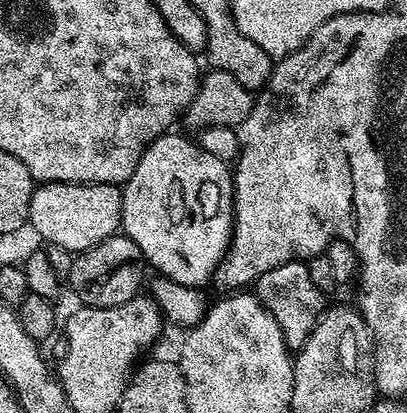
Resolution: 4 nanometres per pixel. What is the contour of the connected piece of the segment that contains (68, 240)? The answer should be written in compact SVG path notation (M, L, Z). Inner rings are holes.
M41 183L33 188L33 196L29 202L28 226L30 228L34 227L34 229L46 239L46 244L54 247L62 247L64 251L71 251L74 253L86 251L95 245L99 245L99 241L103 241L107 237L116 235L122 230L121 210L123 209L123 201L121 200L121 192L122 188L116 183Z

